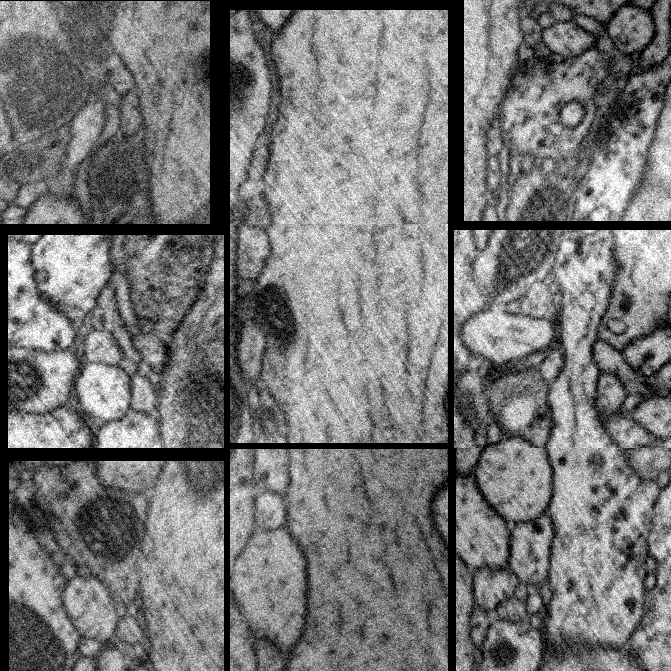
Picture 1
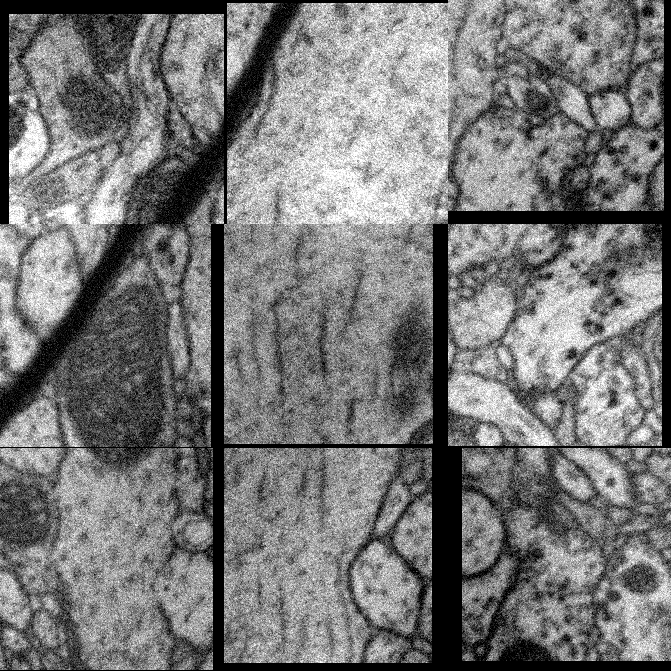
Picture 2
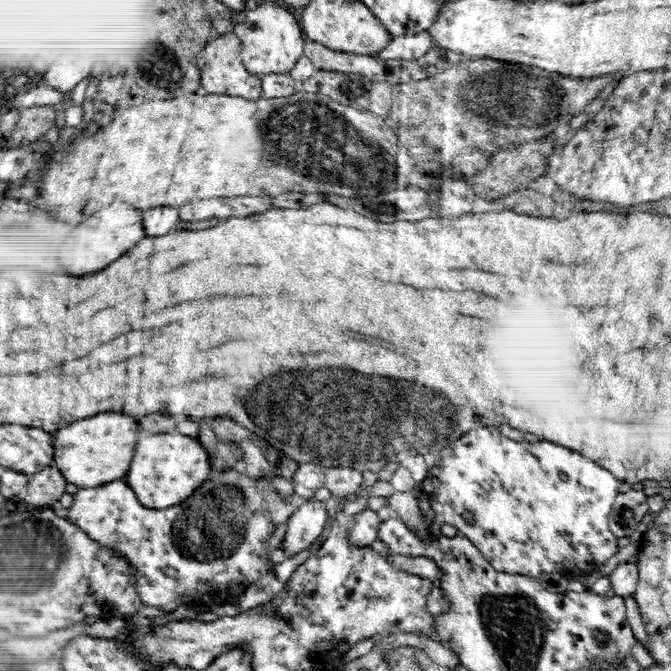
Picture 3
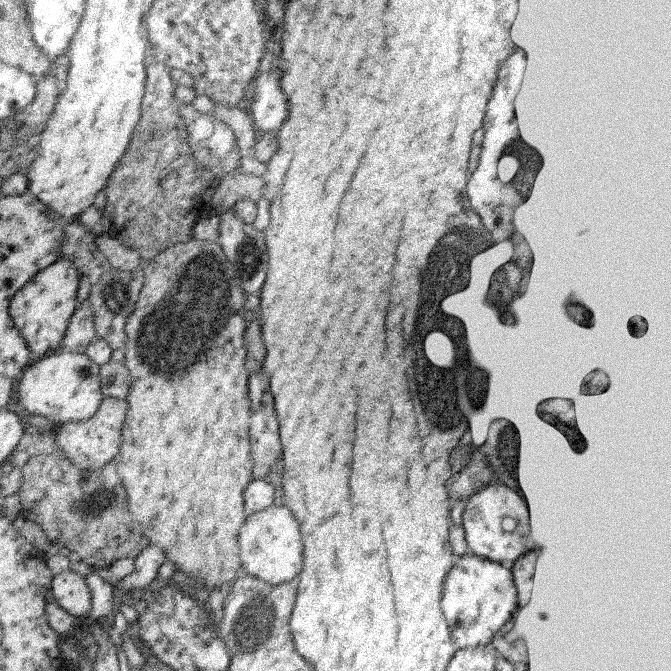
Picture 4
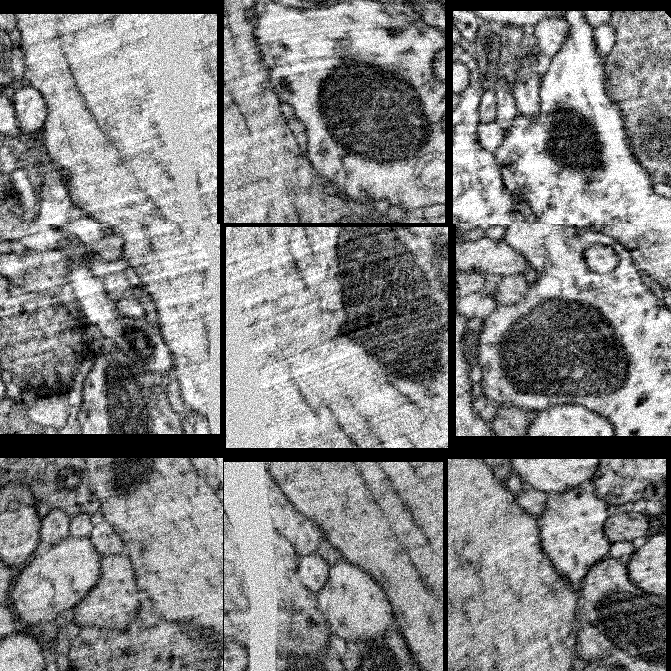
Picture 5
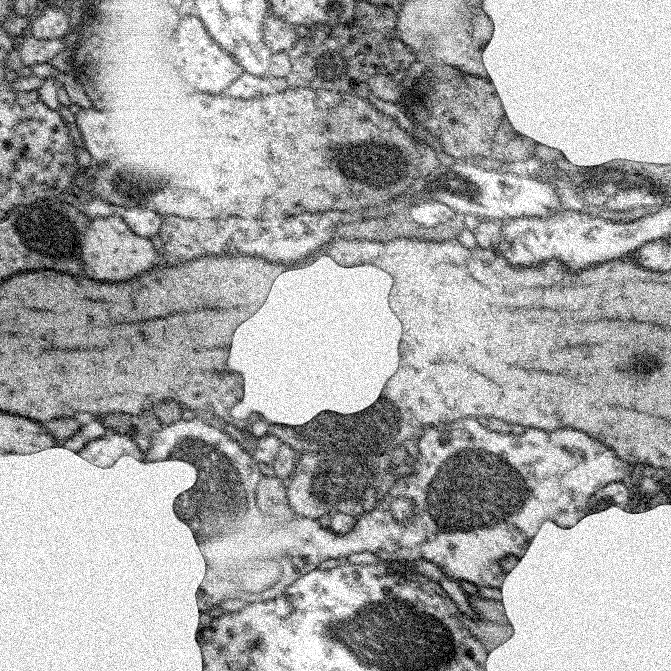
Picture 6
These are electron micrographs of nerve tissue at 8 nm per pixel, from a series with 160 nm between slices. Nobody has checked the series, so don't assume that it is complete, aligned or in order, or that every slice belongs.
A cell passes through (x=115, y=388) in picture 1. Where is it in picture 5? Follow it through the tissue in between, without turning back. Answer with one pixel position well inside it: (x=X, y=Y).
(x=55, y=582)

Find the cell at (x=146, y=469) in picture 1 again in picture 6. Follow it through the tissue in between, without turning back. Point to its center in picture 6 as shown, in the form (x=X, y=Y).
(x=201, y=64)

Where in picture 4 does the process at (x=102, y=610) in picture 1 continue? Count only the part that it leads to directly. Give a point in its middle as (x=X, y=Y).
(x=72, y=591)

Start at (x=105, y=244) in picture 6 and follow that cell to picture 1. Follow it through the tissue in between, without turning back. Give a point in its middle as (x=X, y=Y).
(x=268, y=574)

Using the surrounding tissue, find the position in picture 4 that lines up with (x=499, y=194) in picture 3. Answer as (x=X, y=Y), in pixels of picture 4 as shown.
(x=243, y=172)

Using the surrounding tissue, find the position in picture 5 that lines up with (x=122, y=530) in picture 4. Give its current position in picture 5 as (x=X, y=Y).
(x=192, y=660)

